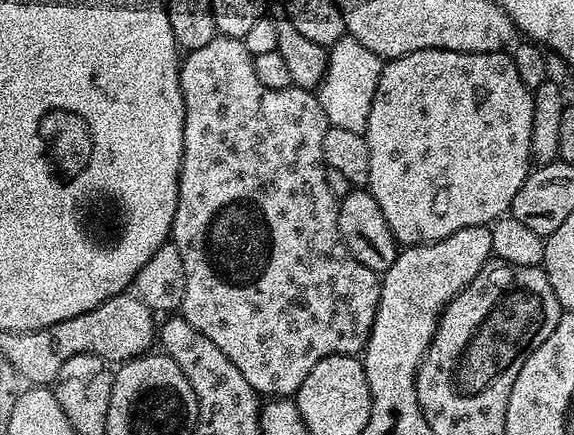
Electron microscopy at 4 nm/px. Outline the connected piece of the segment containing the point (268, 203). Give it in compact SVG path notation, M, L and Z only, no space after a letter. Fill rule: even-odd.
M217 36L214 40L210 40L210 44L206 44L197 50L187 51L183 55L180 64L180 87L182 88L182 96L184 97L184 155L182 156L182 164L180 165L178 204L174 212L170 238L171 241L175 242L178 252L182 252L182 268L186 268L186 296L184 297L182 316L194 328L198 328L198 332L202 332L202 336L206 336L206 340L214 340L214 344L218 344L218 348L222 348L226 360L230 360L230 364L234 364L234 368L238 368L238 372L242 372L242 376L246 376L246 384L250 384L250 388L254 388L257 394L286 398L296 395L298 388L302 384L302 380L306 380L306 376L310 376L310 372L314 368L314 364L318 364L318 360L326 360L326 356L334 356L335 354L356 356L363 351L364 345L368 343L370 328L374 324L374 316L378 312L381 275L375 270L366 268L366 264L362 264L357 260L350 252L350 248L346 248L346 244L340 235L340 229L338 228L338 208L340 204L334 196L334 192L330 192L330 187L326 184L326 167L324 157L322 156L322 136L326 136L330 123L326 112L322 108L319 97L311 90L299 90L299 88L293 85L287 86L285 90L266 88L266 84L261 84L258 81L258 76L254 76L254 64L252 60L252 54L246 52L244 41L239 38L225 38L223 36Z

